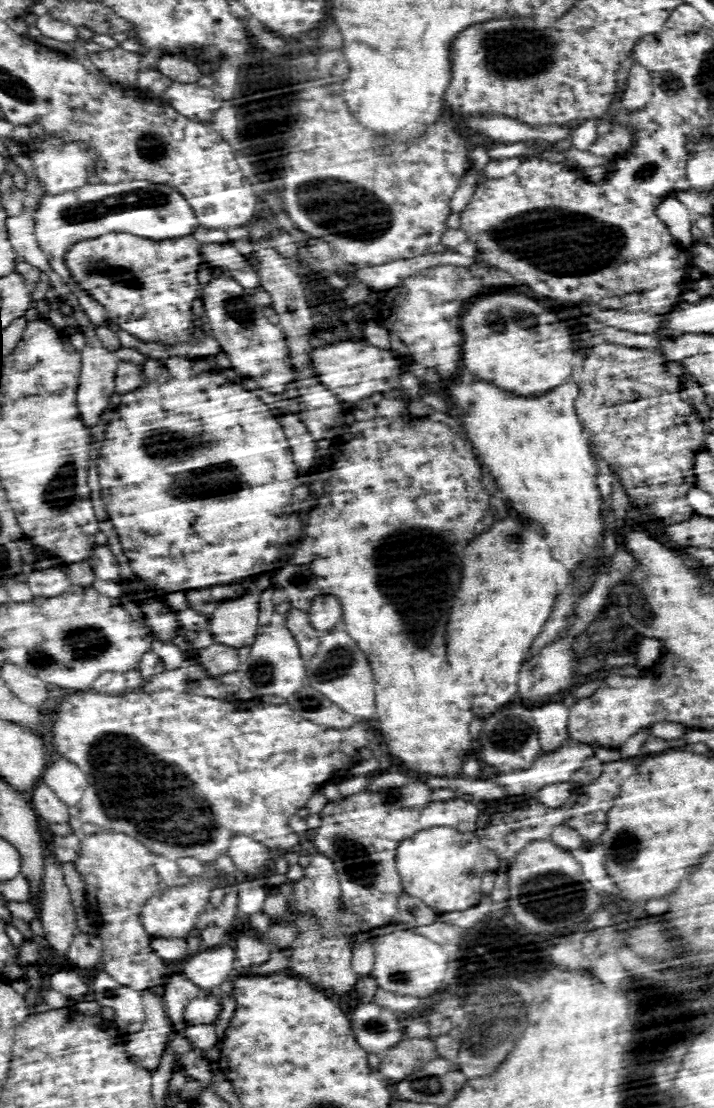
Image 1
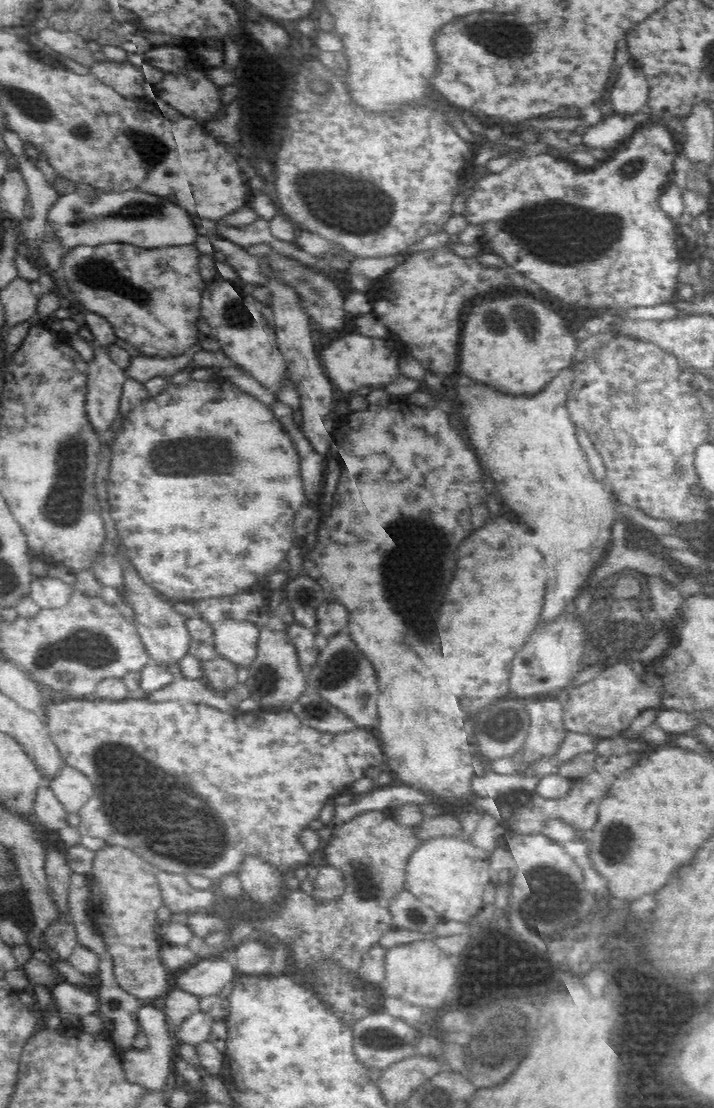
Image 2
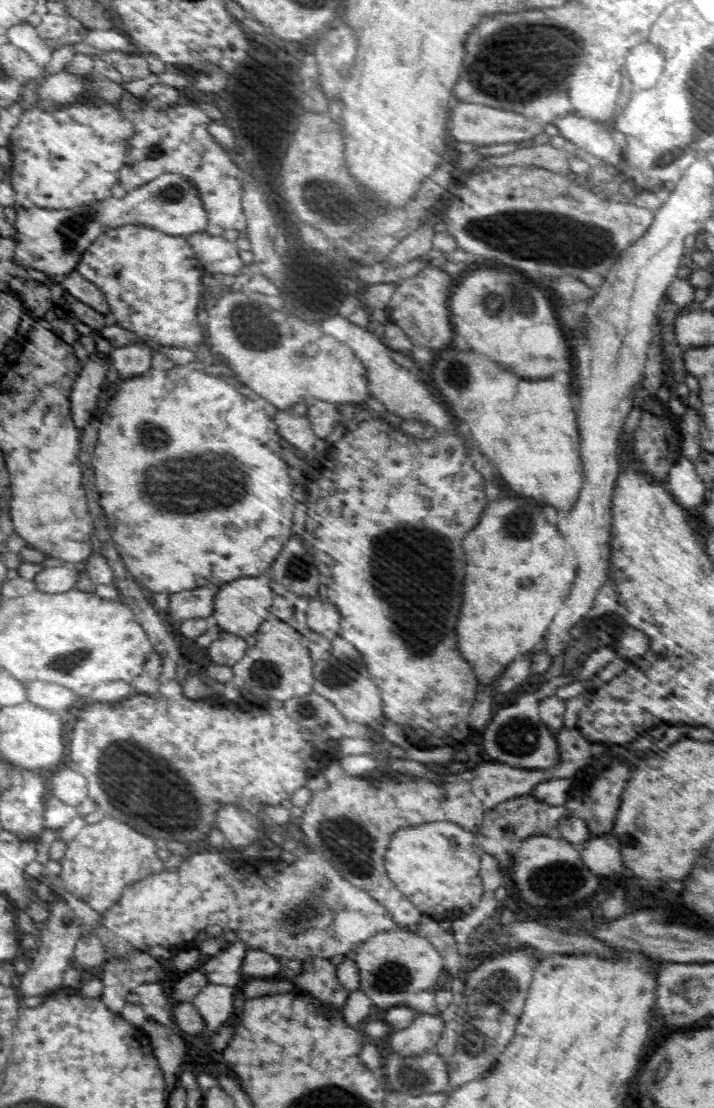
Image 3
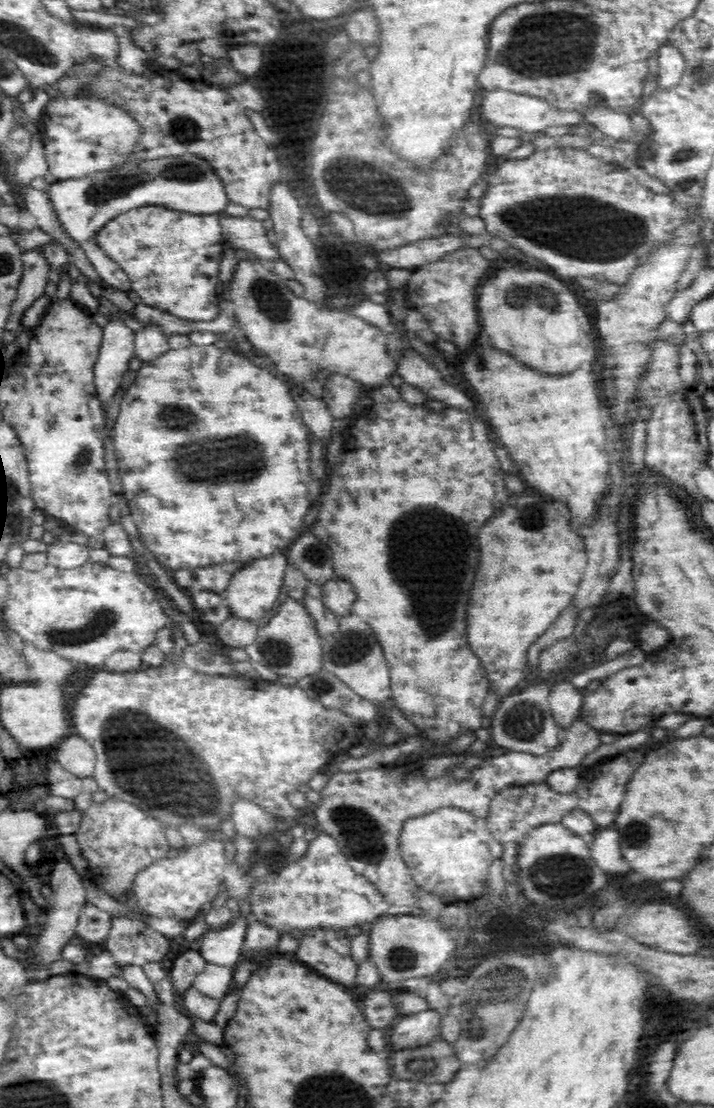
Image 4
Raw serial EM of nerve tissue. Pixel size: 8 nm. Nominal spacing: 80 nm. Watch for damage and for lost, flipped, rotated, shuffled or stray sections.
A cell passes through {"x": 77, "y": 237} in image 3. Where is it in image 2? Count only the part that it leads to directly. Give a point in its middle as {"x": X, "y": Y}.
{"x": 82, "y": 218}

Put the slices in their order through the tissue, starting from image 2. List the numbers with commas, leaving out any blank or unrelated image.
2, 1, 4, 3

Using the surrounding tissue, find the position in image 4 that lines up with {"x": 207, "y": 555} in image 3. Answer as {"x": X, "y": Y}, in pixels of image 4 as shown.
{"x": 223, "y": 532}

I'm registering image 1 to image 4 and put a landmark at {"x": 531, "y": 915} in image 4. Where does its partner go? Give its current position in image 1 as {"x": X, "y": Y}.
{"x": 525, "y": 929}

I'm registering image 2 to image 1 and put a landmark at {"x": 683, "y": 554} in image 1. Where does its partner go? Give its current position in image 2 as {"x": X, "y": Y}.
{"x": 678, "y": 544}

